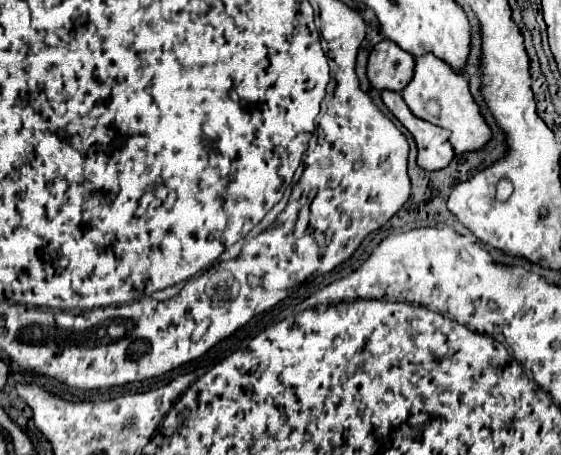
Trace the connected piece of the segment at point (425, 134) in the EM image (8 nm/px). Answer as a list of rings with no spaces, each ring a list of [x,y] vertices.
[[[384,91],[382,101],[392,111],[392,115],[412,133],[418,147],[416,161],[422,169],[438,171],[438,169],[444,169],[452,161],[456,153],[448,141],[448,131],[412,115],[408,105],[400,97],[400,93]]]

